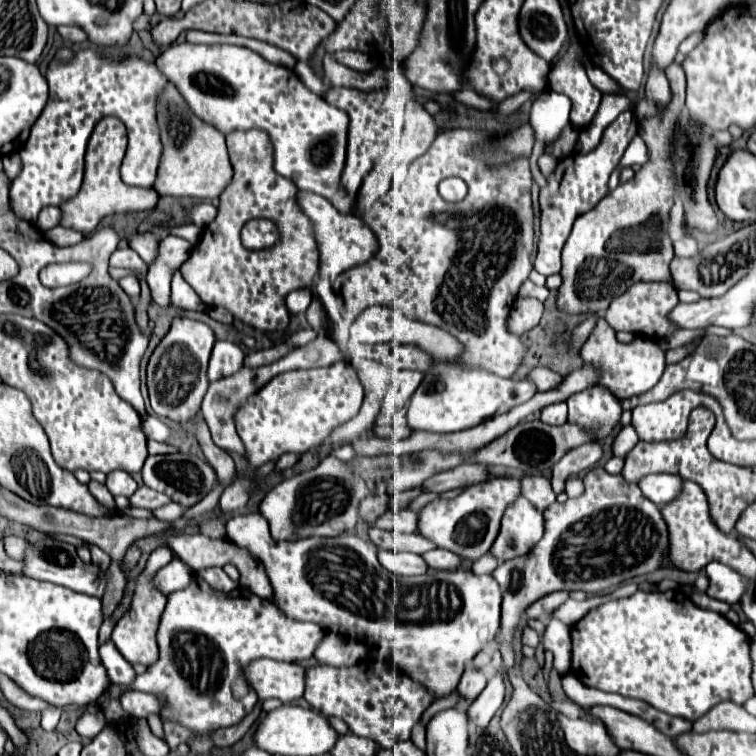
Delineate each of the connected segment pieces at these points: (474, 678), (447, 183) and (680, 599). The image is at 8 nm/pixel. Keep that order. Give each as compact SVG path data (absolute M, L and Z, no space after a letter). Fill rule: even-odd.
M467 665L463 677L457 685L457 693L461 695L463 701L473 703L477 699L477 695L485 689L485 685L487 685L487 677L481 671L477 671L473 665Z
M445 179L439 183L439 195L449 203L457 203L457 201L465 199L467 187L461 179Z
M637 591L631 597L607 601L591 609L579 623L571 627L571 641L571 673L583 685L641 699L669 715L699 719L721 701L743 705L749 697L755 695L751 685L749 637L723 615L693 605L693 601L681 591Z

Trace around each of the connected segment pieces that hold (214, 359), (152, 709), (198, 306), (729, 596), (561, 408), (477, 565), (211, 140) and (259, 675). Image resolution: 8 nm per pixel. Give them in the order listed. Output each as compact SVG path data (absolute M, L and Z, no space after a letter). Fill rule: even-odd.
M217 341L209 359L209 381L217 381L223 377L229 377L233 373L237 373L243 365L243 357L245 353L241 351L241 347L233 341Z
M127 691L121 695L119 701L131 717L147 717L149 713L159 713L163 707L163 703L155 695L141 691Z
M179 270L173 274L171 279L171 297L173 297L175 307L189 309L189 311L205 311L205 305L201 303L197 293L187 285L187 281L181 277Z
M713 561L705 567L705 571L707 571L707 579L709 579L709 589L705 593L713 599L739 601L741 595L749 587L753 587L745 577L741 577L737 571L733 571L727 565Z
M555 403L555 405L545 407L539 419L549 425L565 425L567 423L567 403Z
M487 553L487 555L483 555L481 559L477 559L471 569L473 569L477 575L483 575L483 573L491 573L495 567L497 567L497 559L495 559L491 553Z
M167 81L167 85L157 95L157 123L163 143L161 165L157 169L157 179L153 189L159 195L189 195L199 199L215 199L223 193L233 177L233 169L227 157L225 135L211 127L209 123L193 117L179 89Z
M257 659L247 667L247 681L257 691L259 699L279 699L293 703L305 691L305 667L271 659Z

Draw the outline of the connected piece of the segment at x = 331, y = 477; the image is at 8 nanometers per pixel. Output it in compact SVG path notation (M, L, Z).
M329 455L313 471L285 479L273 487L261 503L261 515L269 521L275 541L293 541L309 535L337 537L359 523L357 505L369 491L373 491L373 483L361 481L345 461Z

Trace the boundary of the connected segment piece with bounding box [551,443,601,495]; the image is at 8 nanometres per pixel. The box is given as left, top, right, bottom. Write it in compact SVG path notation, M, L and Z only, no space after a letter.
M587 443L569 451L555 467L552 468L551 485L556 495L564 492L569 475L579 475L581 471L591 469L601 459L601 447L597 443Z

